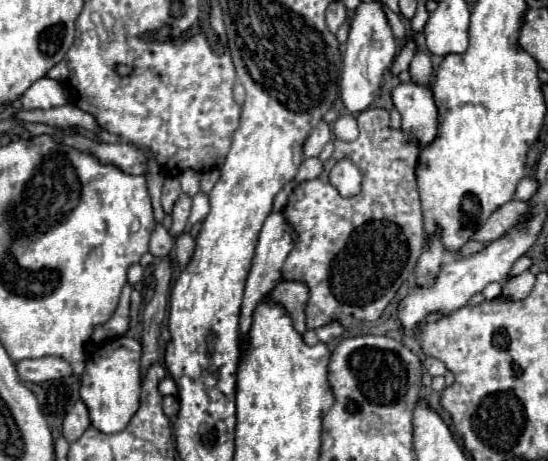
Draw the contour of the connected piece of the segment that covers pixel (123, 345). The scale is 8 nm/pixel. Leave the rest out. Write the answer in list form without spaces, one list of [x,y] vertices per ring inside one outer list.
[[[126,335],[108,341],[94,349],[86,361],[86,371],[82,375],[80,399],[86,403],[92,419],[92,427],[102,433],[122,431],[132,415],[138,411],[140,403],[140,355],[142,345]]]

